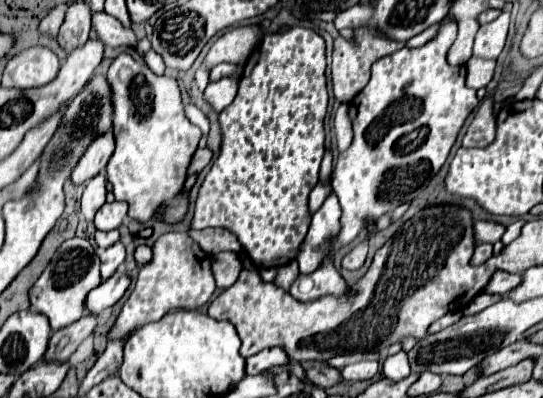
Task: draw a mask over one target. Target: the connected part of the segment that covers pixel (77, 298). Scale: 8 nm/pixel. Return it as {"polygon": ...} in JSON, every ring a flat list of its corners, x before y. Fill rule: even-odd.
{"polygon":[[74,236,58,246,54,258,30,288,30,304,36,312,48,316,52,330,60,330,84,316,84,298,100,282,100,260,94,246,86,238]]}

